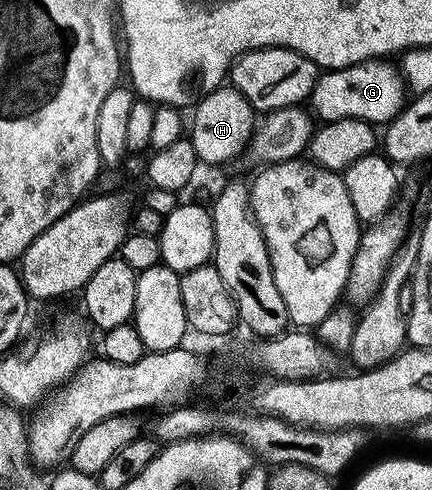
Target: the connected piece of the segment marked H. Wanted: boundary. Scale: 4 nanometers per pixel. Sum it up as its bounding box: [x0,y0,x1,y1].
[189,85,257,164]

